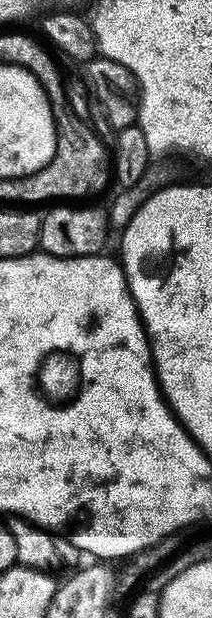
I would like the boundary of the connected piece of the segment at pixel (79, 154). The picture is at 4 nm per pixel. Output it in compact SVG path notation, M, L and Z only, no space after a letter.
M57 103L50 105L53 120L56 121L57 153L48 166L38 172L42 184L37 188L37 195L43 201L69 201L72 200L69 199L71 197L83 197L103 188L111 177L108 148L104 147L98 135L75 113L71 103L65 107L57 107Z

